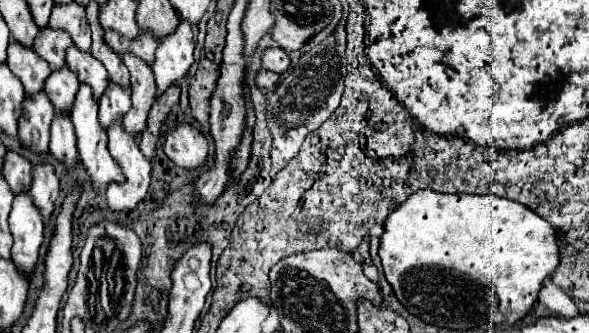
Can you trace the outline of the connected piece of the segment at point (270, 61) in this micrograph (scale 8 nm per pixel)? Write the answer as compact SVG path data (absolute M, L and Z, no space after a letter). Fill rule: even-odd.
M281 47L265 49L265 53L263 53L263 69L275 71L275 73L285 73L289 65L291 65L291 59Z

